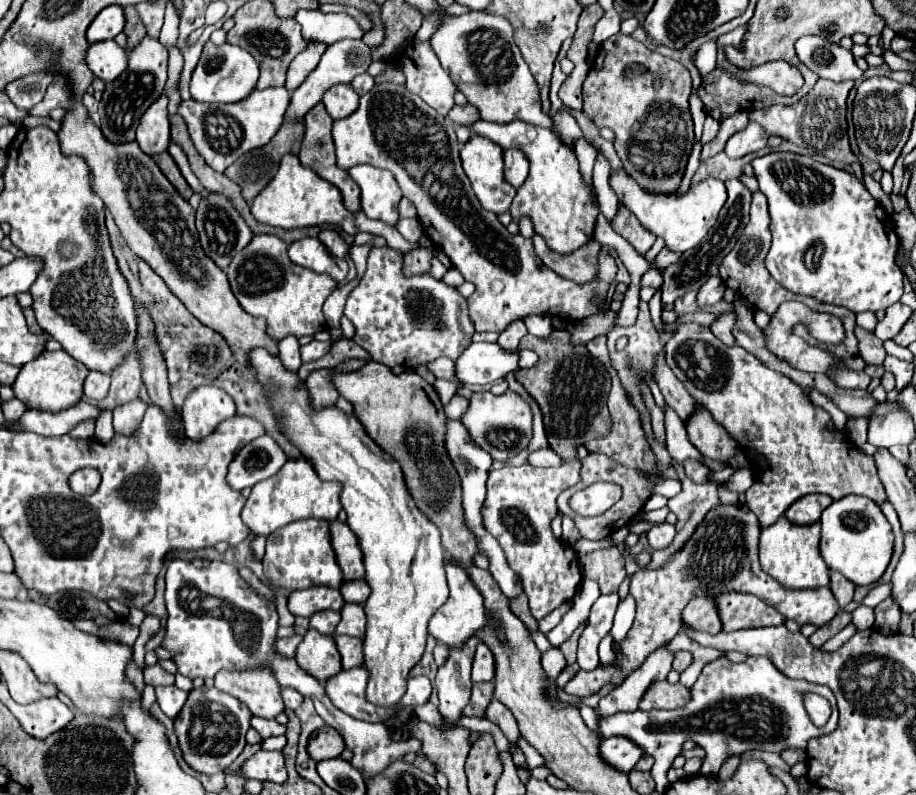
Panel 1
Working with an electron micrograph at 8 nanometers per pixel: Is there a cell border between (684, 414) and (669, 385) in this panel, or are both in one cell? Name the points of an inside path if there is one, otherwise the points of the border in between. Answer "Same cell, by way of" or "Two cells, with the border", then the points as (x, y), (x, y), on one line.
Same cell, by way of (685, 403)

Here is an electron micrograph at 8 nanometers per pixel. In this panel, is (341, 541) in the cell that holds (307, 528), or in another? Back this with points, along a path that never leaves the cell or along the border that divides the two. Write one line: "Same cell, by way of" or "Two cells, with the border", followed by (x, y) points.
Two cells, with the border (329, 522), (331, 544), (336, 554), (336, 561), (338, 562), (340, 569), (342, 569), (343, 571), (343, 576), (345, 580)

